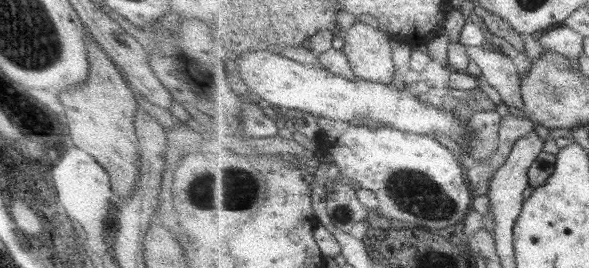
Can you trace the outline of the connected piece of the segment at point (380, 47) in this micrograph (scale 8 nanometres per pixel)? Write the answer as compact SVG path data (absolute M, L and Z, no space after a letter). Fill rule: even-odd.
M359 21L340 36L345 41L342 50L348 56L356 77L385 84L398 82L389 34Z

